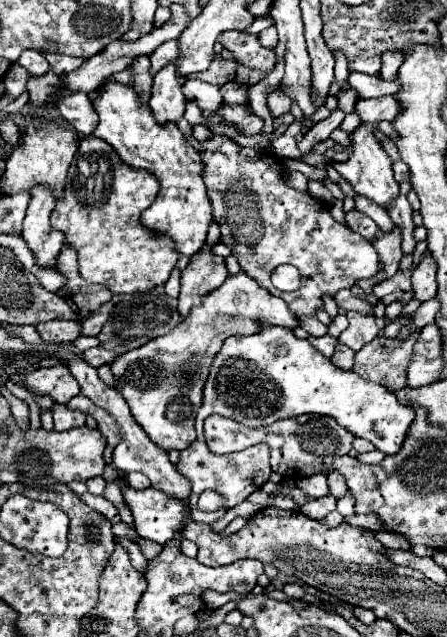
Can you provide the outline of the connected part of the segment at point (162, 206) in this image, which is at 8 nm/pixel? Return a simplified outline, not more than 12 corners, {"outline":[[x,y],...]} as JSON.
{"outline":[[107,81],[91,135],[161,185],[141,223],[201,251],[213,215],[199,151]]}

